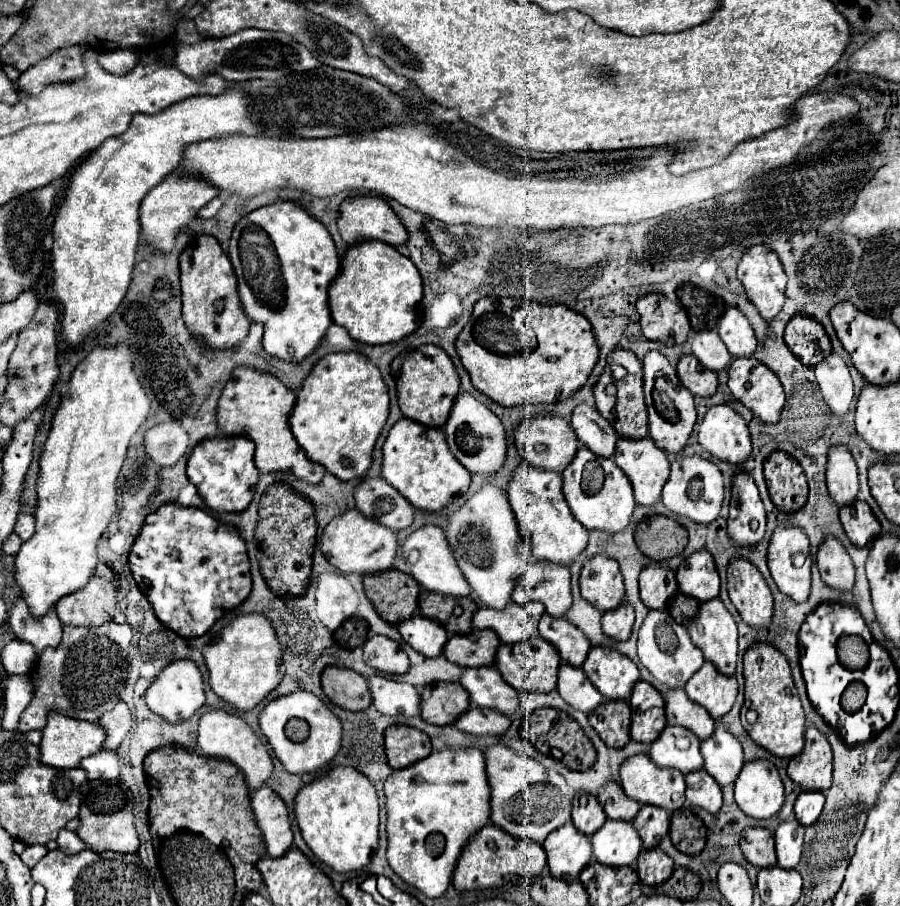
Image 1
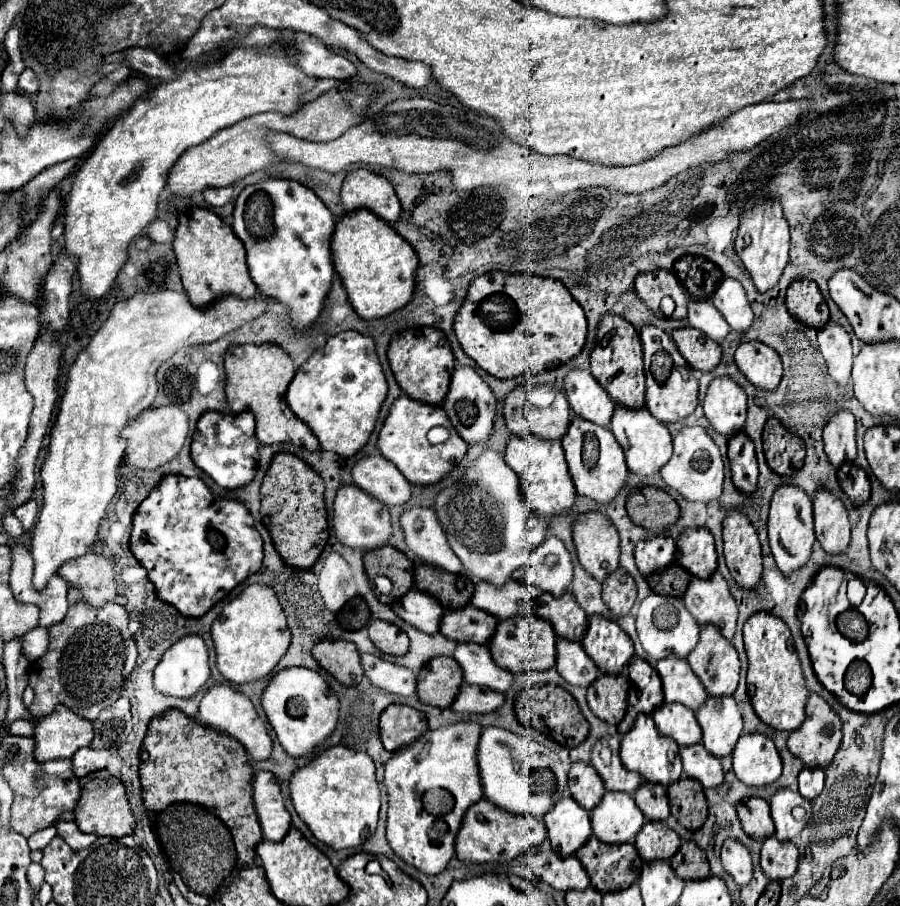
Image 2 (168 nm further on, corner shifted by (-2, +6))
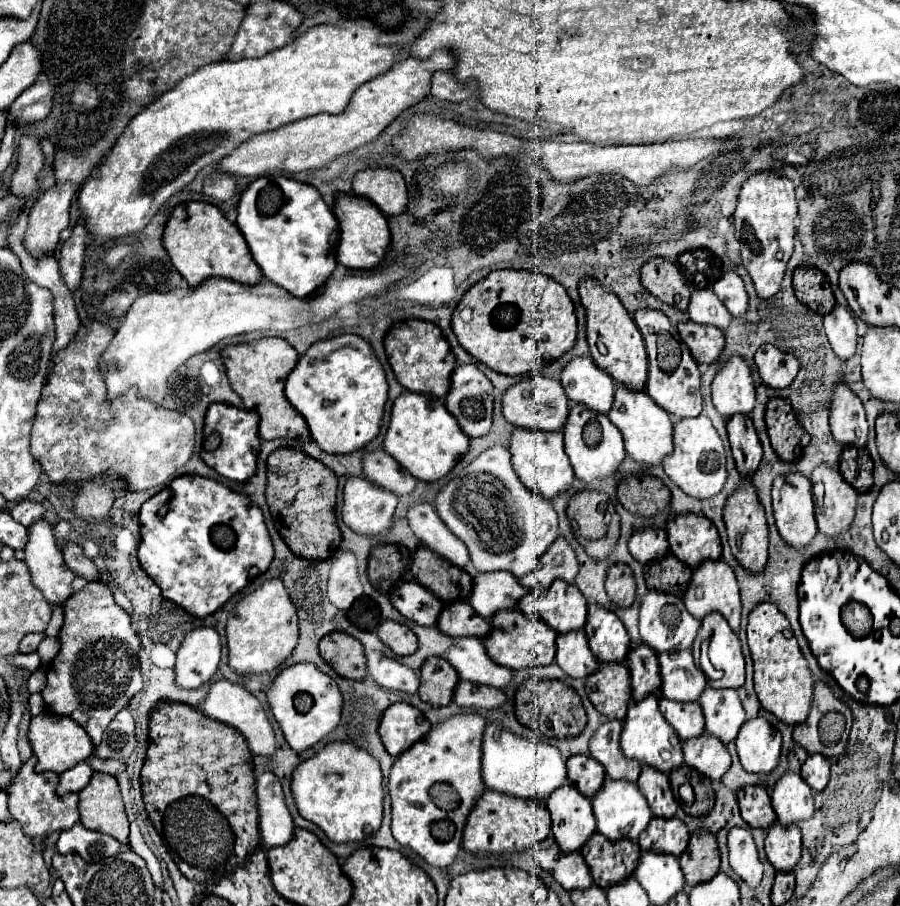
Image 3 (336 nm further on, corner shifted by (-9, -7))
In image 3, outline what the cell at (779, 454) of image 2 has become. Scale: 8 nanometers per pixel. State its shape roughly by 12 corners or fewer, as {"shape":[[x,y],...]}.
{"shape":[[770,398],[764,420],[776,454],[796,460],[810,436],[790,400]]}

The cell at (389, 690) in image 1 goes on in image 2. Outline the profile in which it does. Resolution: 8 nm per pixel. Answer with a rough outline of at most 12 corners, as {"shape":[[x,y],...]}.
{"shape":[[361,655],[369,681],[393,695],[415,695],[411,669]]}

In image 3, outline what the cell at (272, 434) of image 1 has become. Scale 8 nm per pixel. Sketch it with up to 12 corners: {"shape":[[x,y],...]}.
{"shape":[[284,338],[222,348],[260,436],[310,440],[284,396],[298,352]]}

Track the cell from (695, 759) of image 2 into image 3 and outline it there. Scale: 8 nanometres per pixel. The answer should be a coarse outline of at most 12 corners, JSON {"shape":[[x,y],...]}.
{"shape":[[710,732],[682,742],[684,764],[710,780],[730,768],[730,752]]}

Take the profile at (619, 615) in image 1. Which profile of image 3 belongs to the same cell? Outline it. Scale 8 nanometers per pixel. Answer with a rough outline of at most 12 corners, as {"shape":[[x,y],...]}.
{"shape":[[612,564],[606,592],[612,602],[634,602],[634,576],[628,564]]}

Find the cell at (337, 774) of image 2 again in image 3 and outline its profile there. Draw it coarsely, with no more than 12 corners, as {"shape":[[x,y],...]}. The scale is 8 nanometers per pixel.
{"shape":[[328,742],[292,772],[302,818],[336,842],[382,822],[380,762]]}

